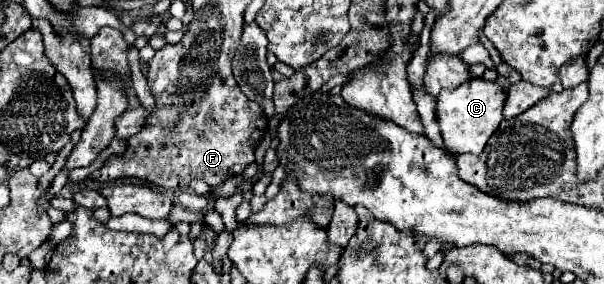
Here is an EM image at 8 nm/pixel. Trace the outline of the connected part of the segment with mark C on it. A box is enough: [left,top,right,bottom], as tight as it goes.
[437,78,505,156]

